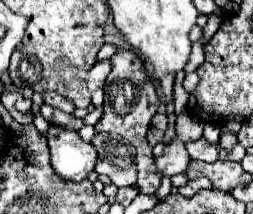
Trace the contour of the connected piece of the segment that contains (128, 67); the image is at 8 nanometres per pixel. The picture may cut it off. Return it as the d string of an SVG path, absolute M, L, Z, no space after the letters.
M117 51L111 59L111 73L107 75L107 85L105 85L105 105L103 105L103 117L97 121L95 131L109 131L109 133L119 133L131 141L131 145L137 149L137 171L139 179L135 183L135 189L145 195L153 195L159 185L161 185L161 175L157 173L153 165L153 147L147 143L145 135L151 123L151 117L157 113L159 97L155 93L153 83L147 79L143 71L143 63L137 55L131 51Z

